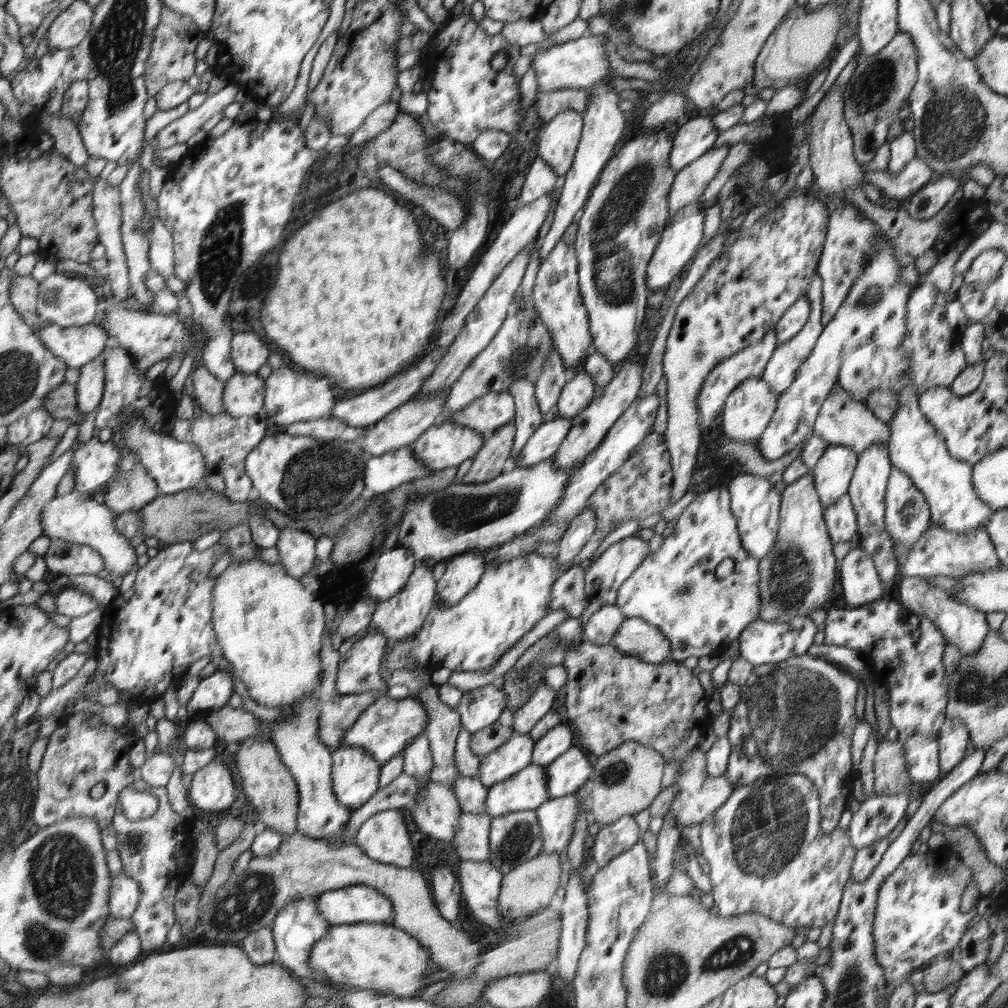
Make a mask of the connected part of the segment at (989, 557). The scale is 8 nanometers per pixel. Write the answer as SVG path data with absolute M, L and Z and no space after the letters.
M931 522L925 534L911 548L901 550L899 546L894 546L894 552L901 564L901 577L948 576L962 579L965 574L994 570L1002 565L1002 560L996 553L996 546L984 526L959 534L946 530L937 522Z

